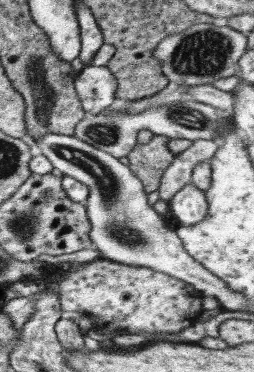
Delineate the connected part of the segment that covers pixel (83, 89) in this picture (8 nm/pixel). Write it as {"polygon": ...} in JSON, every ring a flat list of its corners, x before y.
{"polygon":[[86,66,75,77,75,88,86,115,104,113,115,100,117,79,107,66]]}

